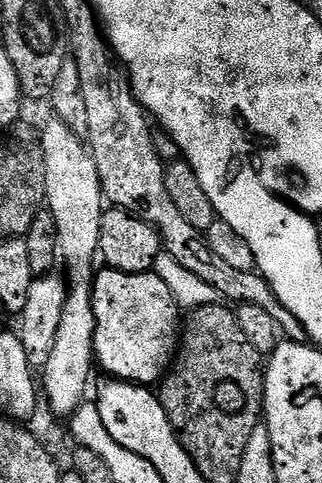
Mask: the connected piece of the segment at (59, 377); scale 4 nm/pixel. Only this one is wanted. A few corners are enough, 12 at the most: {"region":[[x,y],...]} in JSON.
{"region":[[75,129],[40,134],[68,295],[42,394],[57,416],[94,370],[92,257],[106,199]]}

